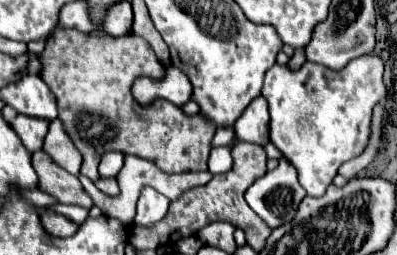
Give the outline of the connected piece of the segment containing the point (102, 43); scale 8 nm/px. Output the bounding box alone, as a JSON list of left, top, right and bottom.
[39,28,215,180]

